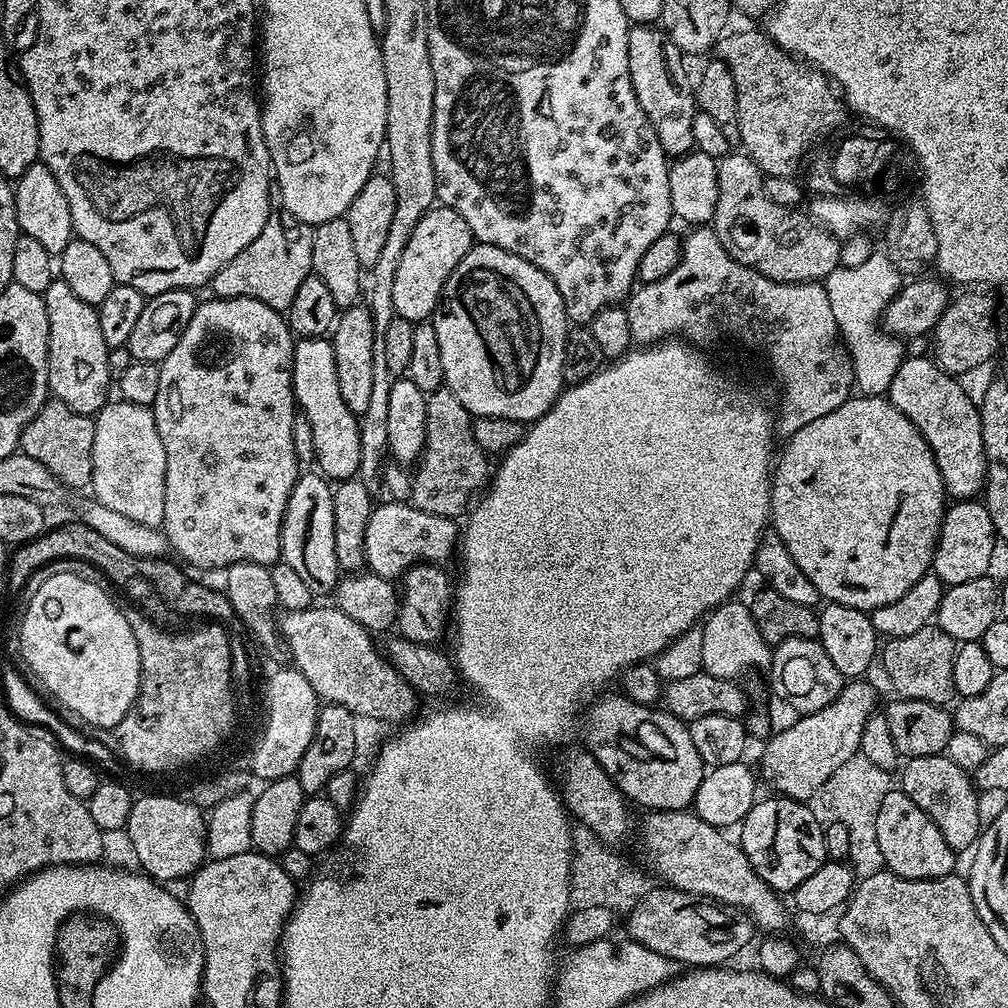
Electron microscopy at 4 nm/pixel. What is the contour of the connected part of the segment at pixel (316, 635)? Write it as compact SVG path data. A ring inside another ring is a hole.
M313 606L285 611L283 615L278 620L283 647L292 655L291 663L304 675L306 682L314 686L321 701L346 706L353 717L365 716L383 722L408 722L417 715L416 689L394 670L387 655L376 649L373 633L354 622L354 618L342 614L335 606Z

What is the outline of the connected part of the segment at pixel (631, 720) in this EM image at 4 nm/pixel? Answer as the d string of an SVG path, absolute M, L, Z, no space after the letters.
M604 694L599 697L587 709L588 721L583 721L582 732L584 728L584 741L582 741L583 747L588 751L594 759L602 766L602 770L606 770L606 774L611 780L618 786L618 790L627 798L633 805L641 804L644 810L655 810L657 812L679 812L681 810L687 809L689 805L693 803L698 794L698 786L704 781L704 774L706 771L706 766L702 762L702 758L698 754L697 748L694 747L694 738L690 738L690 730L688 729L688 724L683 720L679 720L676 716L671 716L668 711L660 706L649 706L647 704L639 704L634 702L623 694L617 694L617 696L608 696L609 694Z

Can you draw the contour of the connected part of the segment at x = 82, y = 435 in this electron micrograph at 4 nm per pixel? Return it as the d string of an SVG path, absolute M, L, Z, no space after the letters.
M55 398L34 414L34 418L24 427L20 436L19 451L26 453L34 462L42 462L54 478L58 478L65 489L87 489L92 483L92 451L94 450L94 420L93 417L83 416L70 406Z

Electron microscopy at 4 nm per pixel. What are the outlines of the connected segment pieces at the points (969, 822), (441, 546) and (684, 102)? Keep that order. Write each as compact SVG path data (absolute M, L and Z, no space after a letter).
M946 754L913 756L905 764L908 765L904 769L902 769L903 767L899 769L899 772L901 771L900 780L898 776L898 784L902 791L912 799L914 806L918 806L932 819L934 826L938 826L938 830L942 830L942 838L946 838L946 842L953 850L961 850L960 848L971 849L976 841L980 839L982 831L979 800L981 797L978 795L978 789L973 777L962 766L954 766L954 762L950 762L950 758Z
M411 502L385 503L377 503L370 514L370 522L366 522L364 562L367 571L378 574L378 578L395 581L413 564L444 566L451 556L453 559L458 548L458 524L453 517L426 514L426 510L418 510Z
M647 24L631 25L627 38L631 85L635 97L654 126L665 155L678 158L693 151L693 120L698 111L695 87L684 66L684 54L661 27Z

